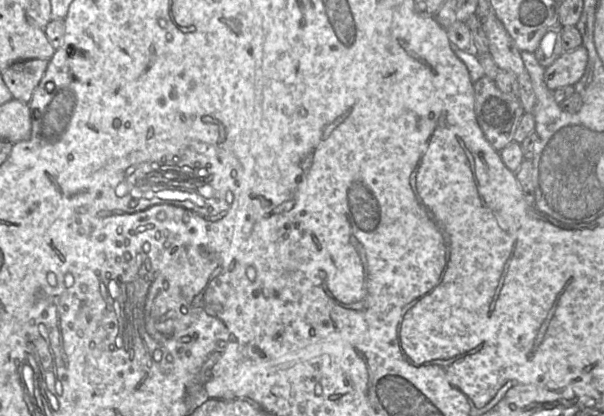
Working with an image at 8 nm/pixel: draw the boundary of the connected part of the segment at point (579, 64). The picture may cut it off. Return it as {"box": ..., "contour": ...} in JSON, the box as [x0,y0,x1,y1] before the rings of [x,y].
{"box":[544,46,588,90],"contour":[[[579,46],[557,58],[545,68],[544,81],[550,90],[574,86],[583,76],[588,63],[586,48]]]}

